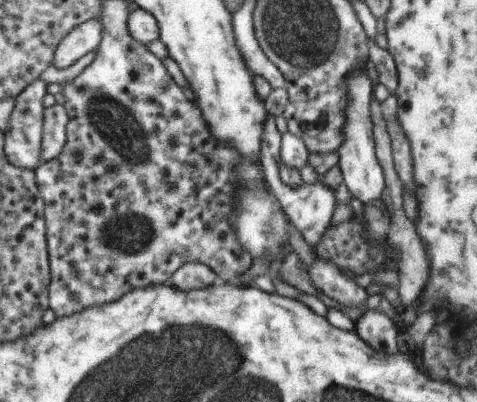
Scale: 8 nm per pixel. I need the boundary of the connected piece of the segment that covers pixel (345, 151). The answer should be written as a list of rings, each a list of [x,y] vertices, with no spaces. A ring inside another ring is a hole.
[[[365,66],[352,72],[352,80],[348,80],[348,92],[352,92],[352,104],[348,104],[348,120],[343,128],[346,139],[340,144],[338,166],[343,174],[343,183],[354,198],[360,202],[376,202],[385,188],[382,167],[374,154],[373,124],[370,120],[370,102],[372,102],[372,80]]]

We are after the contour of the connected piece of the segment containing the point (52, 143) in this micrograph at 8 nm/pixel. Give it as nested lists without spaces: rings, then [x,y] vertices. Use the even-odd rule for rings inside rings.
[[[56,103],[44,109],[40,163],[54,160],[62,152],[66,144],[66,125],[69,119],[66,105]]]

